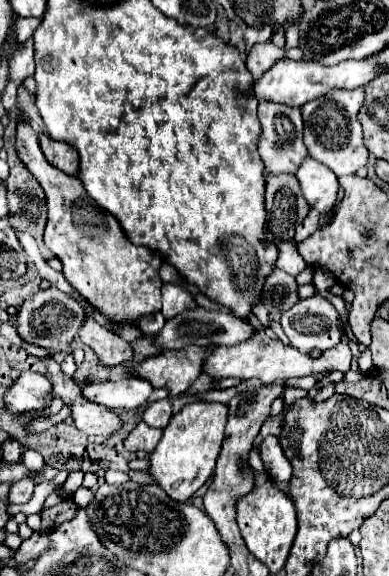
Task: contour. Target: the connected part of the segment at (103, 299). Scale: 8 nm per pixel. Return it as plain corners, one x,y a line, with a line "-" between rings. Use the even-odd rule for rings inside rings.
28,121
18,123
16,135
18,157
28,165
30,173
40,181
48,199
48,223
44,231
46,247
62,261
68,283
106,319
114,323
134,323
162,309
162,279
160,265
164,257
142,245
134,245
118,219
88,197
84,185
60,169
52,167
40,145
38,135

